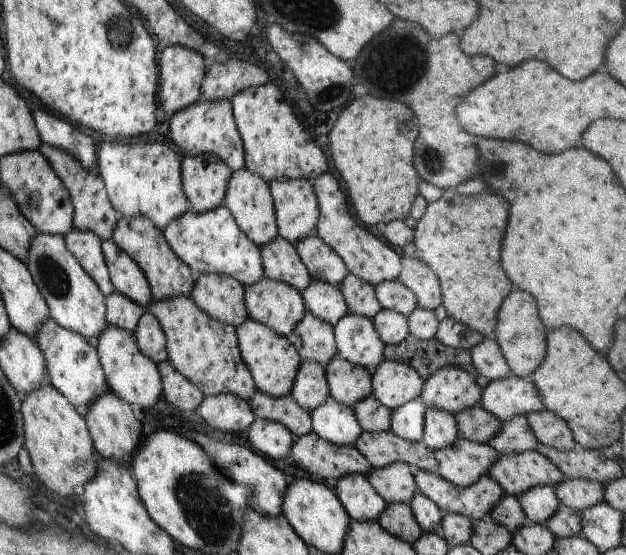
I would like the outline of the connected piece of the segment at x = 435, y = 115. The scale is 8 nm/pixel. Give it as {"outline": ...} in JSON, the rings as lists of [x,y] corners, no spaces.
{"outline":[[[395,17],[351,62],[356,83],[362,83],[370,95],[402,101],[416,113],[420,135],[414,143],[414,169],[425,182],[441,190],[456,188],[481,173],[478,137],[461,127],[454,111],[473,89],[496,73],[490,57],[464,53],[461,38],[452,32],[434,39],[421,25]]]}

